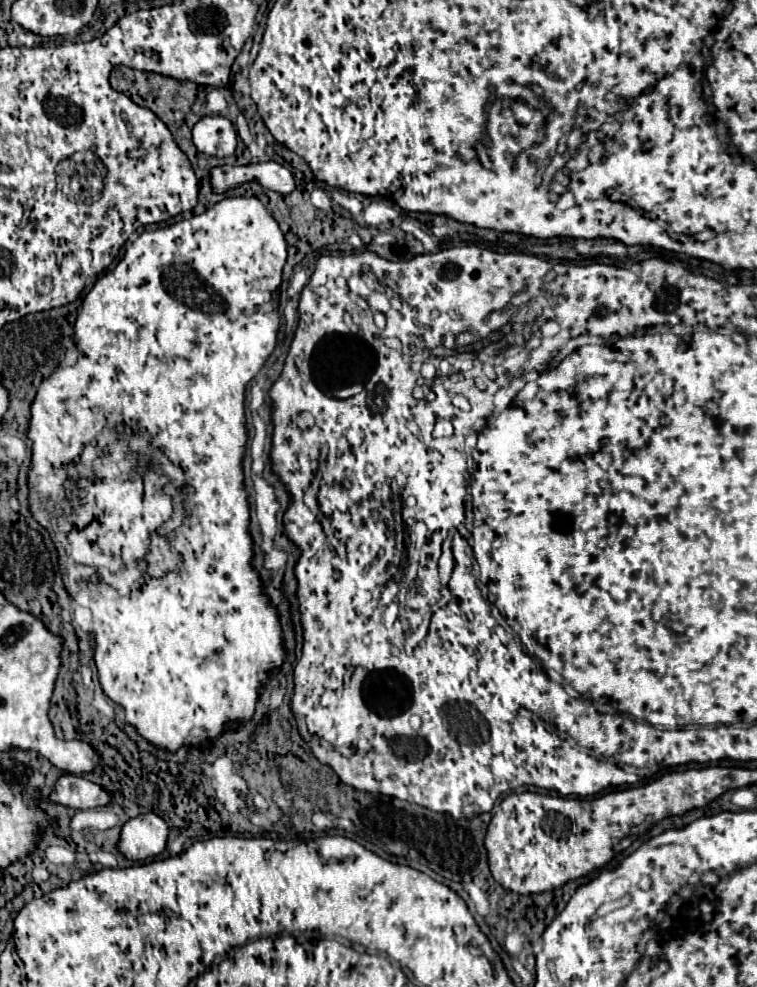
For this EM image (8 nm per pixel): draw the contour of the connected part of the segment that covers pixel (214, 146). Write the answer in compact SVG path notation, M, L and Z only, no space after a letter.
M221 115L203 117L193 127L193 143L205 155L229 157L233 155L237 145L235 125Z

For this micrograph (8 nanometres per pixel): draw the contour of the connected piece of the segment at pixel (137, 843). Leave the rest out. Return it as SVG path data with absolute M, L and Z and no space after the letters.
M155 813L139 815L123 825L117 849L129 861L145 861L149 857L159 855L165 849L167 835L167 823L161 817L157 817Z

